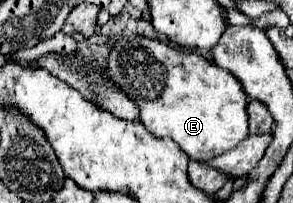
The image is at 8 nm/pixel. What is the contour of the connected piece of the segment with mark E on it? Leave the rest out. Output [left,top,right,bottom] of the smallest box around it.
[103,34,249,162]

